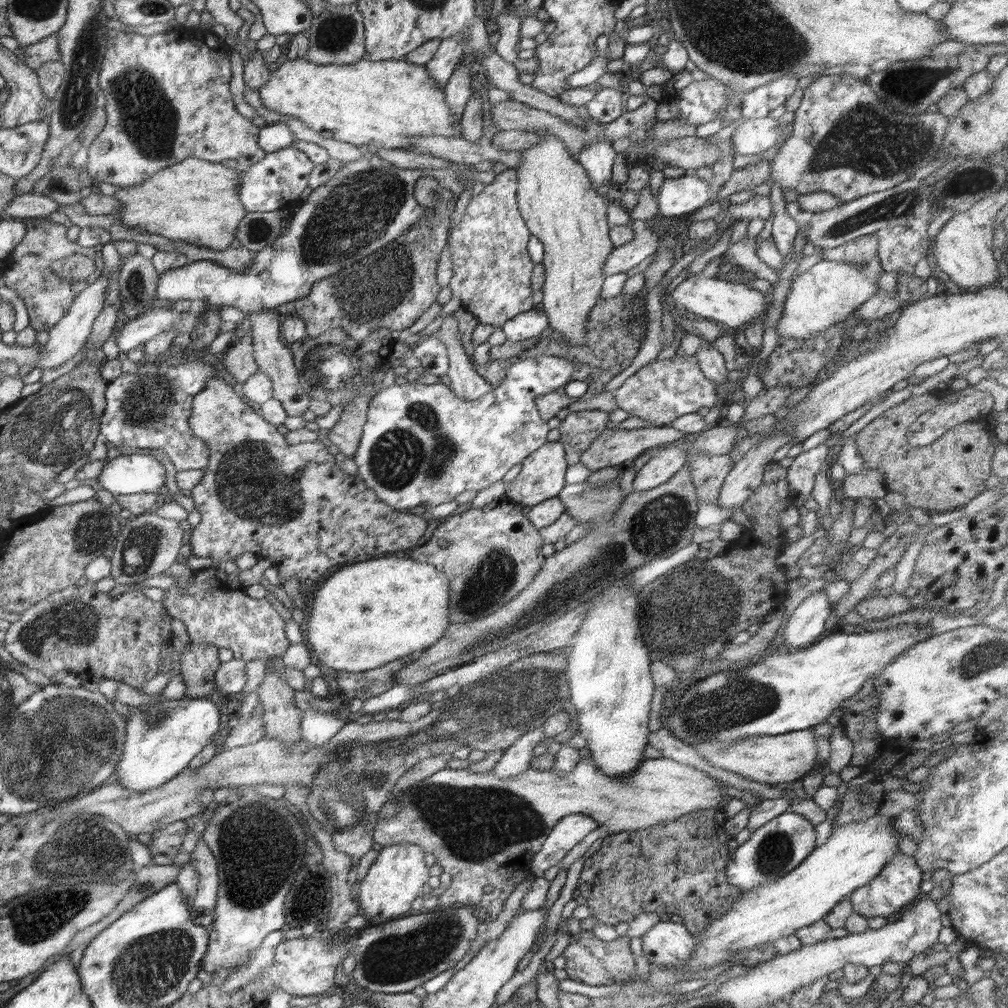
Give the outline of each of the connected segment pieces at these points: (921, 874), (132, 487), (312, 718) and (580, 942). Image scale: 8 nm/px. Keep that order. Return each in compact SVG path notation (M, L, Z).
M897 852L874 880L871 880L866 886L855 890L849 896L853 912L866 919L876 918L876 916L882 916L882 918L887 919L889 916L898 914L906 904L914 902L922 894L920 884L926 877L925 875L925 872L918 866L912 856Z
M119 455L103 466L97 478L101 490L109 491L113 496L158 492L166 482L166 470L152 455Z
M304 710L300 721L301 736L305 739L307 748L326 746L348 722L349 720L337 718L334 714Z
M580 929L577 934L571 935L570 943L561 955L566 959L564 970L568 973L568 979L589 986L622 984L630 981L630 979L636 979L638 975L635 956L629 945L630 939L626 934L614 941L606 942L598 939L594 931Z

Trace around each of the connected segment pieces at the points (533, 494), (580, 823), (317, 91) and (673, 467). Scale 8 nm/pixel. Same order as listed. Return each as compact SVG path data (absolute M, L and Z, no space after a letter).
M546 441L538 450L522 461L522 469L518 477L506 483L505 500L531 508L538 507L546 500L558 497L566 485L565 475L568 467L565 448L560 441Z
M569 814L561 818L543 842L542 848L532 857L529 864L530 875L543 877L544 872L561 860L578 844L583 842L587 834L599 828L598 822L585 814Z
M307 59L286 61L277 70L270 72L270 80L258 89L261 101L270 110L302 120L324 139L360 145L378 146L380 149L406 149L410 137L428 135L458 137L455 127L457 118L446 104L444 88L430 78L424 66L410 64L406 60L371 62L361 59L353 64L318 65Z
M671 444L657 451L638 471L634 478L635 491L650 491L665 485L686 464L688 454L684 448Z

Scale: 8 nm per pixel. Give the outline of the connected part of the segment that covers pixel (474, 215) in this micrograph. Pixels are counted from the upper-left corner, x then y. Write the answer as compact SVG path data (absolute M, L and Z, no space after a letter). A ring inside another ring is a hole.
M506 169L477 195L470 199L462 220L450 231L449 249L452 253L453 277L449 284L452 297L462 301L462 308L472 312L479 322L496 329L518 314L534 308L531 276L535 262L530 258L527 244L531 237L530 229L521 215L517 203L518 173Z

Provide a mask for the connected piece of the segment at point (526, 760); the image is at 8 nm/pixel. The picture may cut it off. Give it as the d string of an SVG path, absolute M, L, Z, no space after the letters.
M543 724L527 732L502 753L491 772L500 778L512 778L524 773L531 764L532 750L544 736Z

